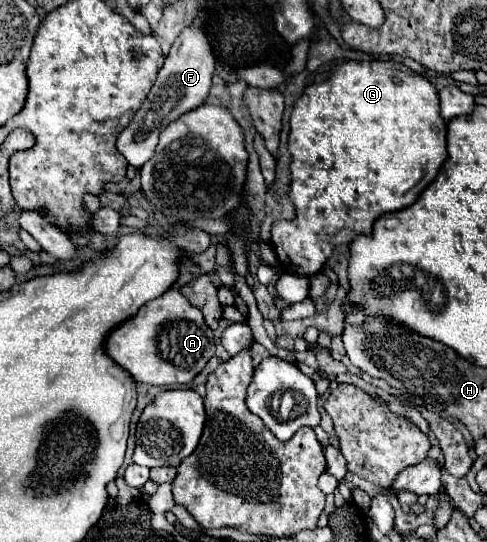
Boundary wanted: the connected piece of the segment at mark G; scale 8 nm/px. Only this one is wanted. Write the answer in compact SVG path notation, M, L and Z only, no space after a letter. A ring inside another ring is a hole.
M347 61L339 65L337 69L333 69L329 81L321 85L311 85L305 89L305 93L295 101L295 107L291 113L291 133L289 133L289 151L293 155L291 197L295 203L296 216L291 221L282 220L274 223L271 230L271 244L284 271L296 275L315 275L317 271L321 271L321 267L331 257L337 245L343 245L343 243L349 245L355 235L371 233L373 219L377 219L383 213L393 213L403 207L409 207L419 197L419 193L435 179L439 167L447 159L447 123L441 117L437 95L439 91L435 89L435 85L431 85L425 77L417 73L409 73L405 65L395 63L395 61L369 61L369 63Z

